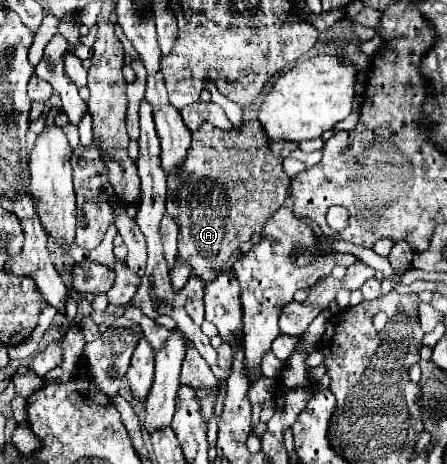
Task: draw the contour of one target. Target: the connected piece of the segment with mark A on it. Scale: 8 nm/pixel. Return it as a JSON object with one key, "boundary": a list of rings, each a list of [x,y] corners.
{"boundary":[[[257,120],[245,122],[239,130],[229,132],[211,126],[209,122],[193,132],[191,148],[183,160],[183,170],[178,175],[167,176],[166,215],[179,226],[179,258],[191,262],[191,276],[199,278],[203,286],[213,282],[227,266],[233,254],[243,242],[249,242],[253,234],[261,232],[265,222],[283,206],[289,194],[289,178],[283,172],[283,158],[269,148],[267,134]]]}

